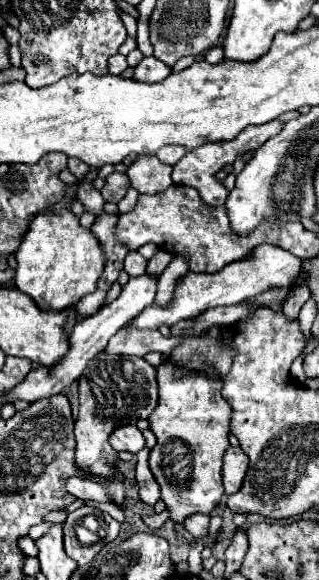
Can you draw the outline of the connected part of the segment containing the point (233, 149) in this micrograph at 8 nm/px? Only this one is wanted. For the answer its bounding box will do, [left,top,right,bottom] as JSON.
[171,119,283,207]

